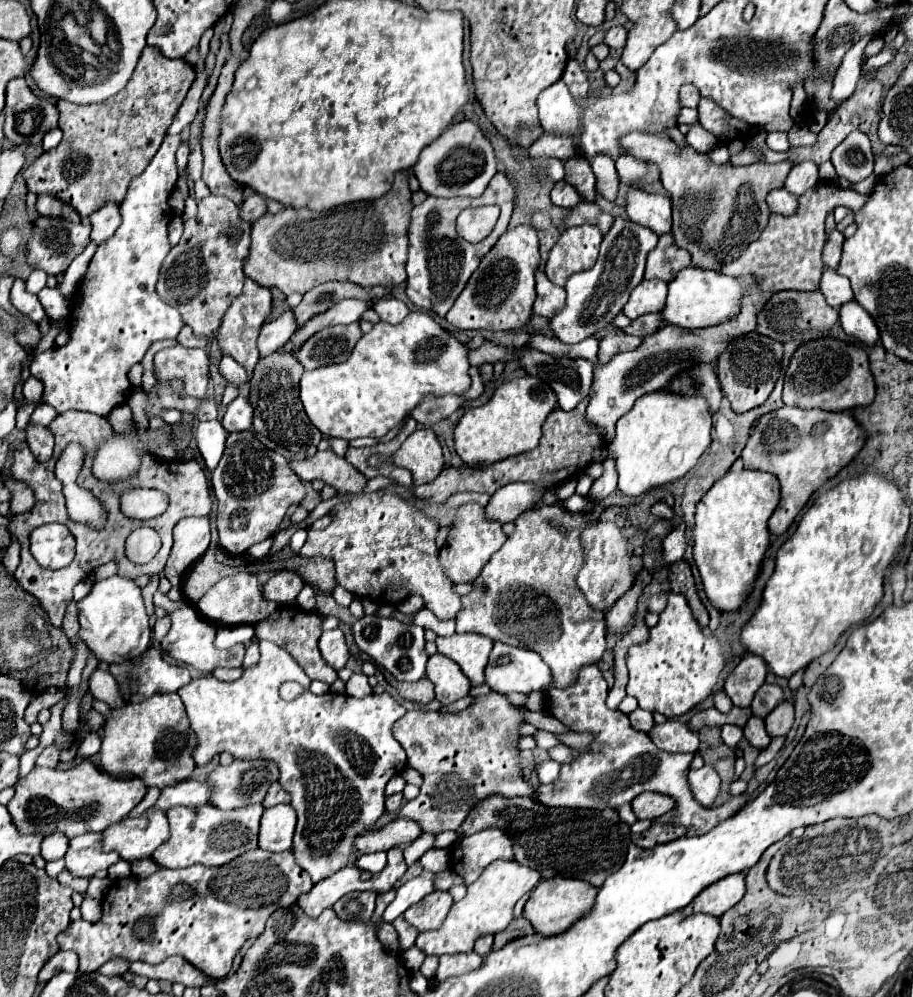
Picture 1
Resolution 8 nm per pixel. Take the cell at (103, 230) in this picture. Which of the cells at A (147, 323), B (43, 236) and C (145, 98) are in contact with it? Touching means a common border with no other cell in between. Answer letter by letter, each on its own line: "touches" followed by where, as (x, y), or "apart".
A: touches (118, 225)
B: touches (91, 229)
C: touches (104, 204)

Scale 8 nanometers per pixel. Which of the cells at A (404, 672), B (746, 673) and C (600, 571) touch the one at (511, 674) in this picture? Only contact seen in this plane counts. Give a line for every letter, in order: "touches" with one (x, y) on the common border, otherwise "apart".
A: apart
B: apart
C: apart

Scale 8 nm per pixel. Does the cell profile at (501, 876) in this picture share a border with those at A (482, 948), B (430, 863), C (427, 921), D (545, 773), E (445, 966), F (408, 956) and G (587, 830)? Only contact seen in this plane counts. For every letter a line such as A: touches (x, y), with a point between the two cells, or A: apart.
A: touches (480, 935)
B: apart
C: touches (442, 921)
D: apart
E: touches (456, 953)
F: touches (420, 949)
G: touches (529, 866)

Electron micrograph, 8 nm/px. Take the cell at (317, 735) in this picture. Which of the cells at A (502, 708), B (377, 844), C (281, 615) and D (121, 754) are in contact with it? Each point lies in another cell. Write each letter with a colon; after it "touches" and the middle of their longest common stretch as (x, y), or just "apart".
A: touches (397, 740)
B: touches (354, 841)
C: touches (288, 654)
D: touches (189, 722)

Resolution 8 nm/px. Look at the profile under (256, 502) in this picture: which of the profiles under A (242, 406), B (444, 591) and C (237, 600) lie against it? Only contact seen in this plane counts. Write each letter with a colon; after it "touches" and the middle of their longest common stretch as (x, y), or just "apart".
A: touches (239, 430)
B: touches (293, 471)
C: apart

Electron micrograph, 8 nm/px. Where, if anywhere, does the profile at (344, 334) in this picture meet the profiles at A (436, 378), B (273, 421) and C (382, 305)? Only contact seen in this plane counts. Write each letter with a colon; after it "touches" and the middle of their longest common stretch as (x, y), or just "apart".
A: touches (339, 362)
B: touches (299, 362)
C: apart

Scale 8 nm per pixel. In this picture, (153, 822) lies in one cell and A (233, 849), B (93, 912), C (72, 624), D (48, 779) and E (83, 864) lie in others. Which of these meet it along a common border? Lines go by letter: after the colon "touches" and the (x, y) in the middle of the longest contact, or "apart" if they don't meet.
A: touches (167, 838)
B: apart
C: apart
D: touches (113, 824)
E: touches (108, 851)

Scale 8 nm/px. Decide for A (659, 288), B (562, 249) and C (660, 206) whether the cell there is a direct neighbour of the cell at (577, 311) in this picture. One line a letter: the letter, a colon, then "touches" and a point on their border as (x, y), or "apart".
A: touches (630, 293)
B: touches (592, 265)
C: touches (643, 226)

